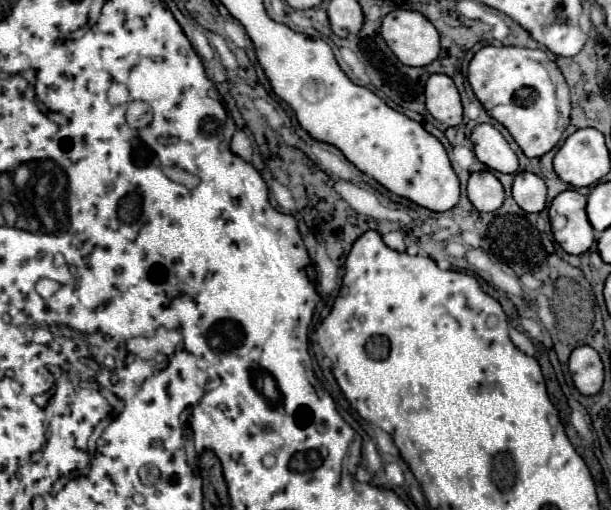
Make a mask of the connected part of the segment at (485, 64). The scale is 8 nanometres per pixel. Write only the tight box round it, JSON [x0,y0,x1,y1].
[469,46,569,158]

